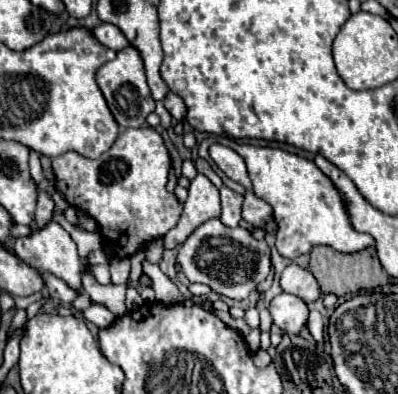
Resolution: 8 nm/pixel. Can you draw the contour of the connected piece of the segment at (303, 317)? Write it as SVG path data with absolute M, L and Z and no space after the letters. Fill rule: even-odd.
M281 292L271 300L269 314L273 318L273 324L277 324L283 332L297 334L307 322L309 308L299 296Z

